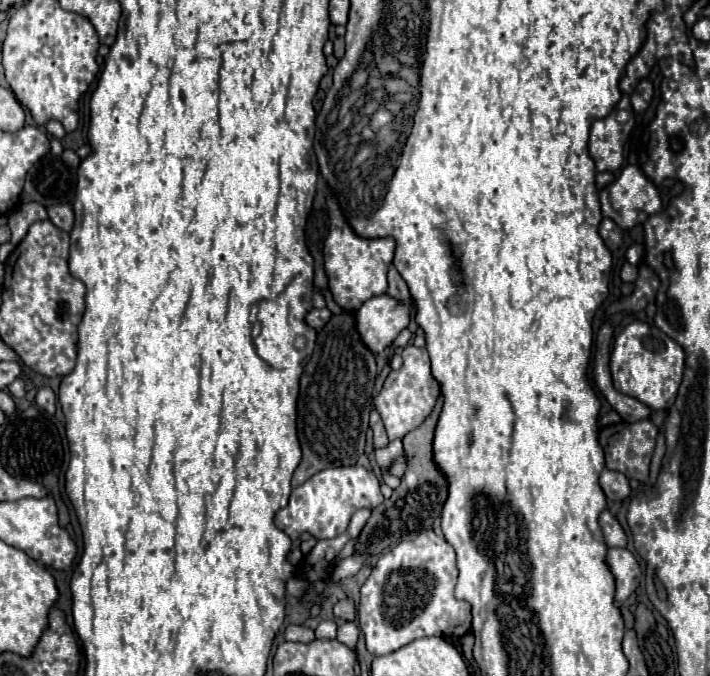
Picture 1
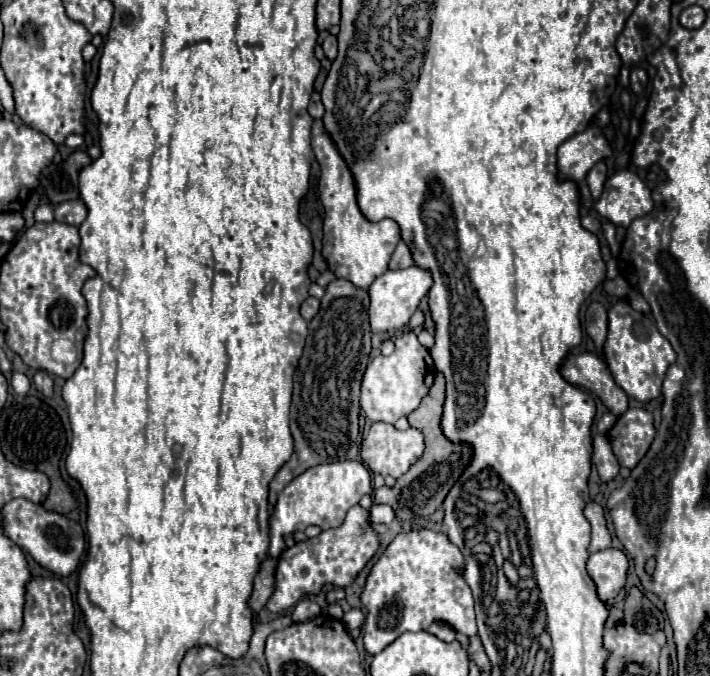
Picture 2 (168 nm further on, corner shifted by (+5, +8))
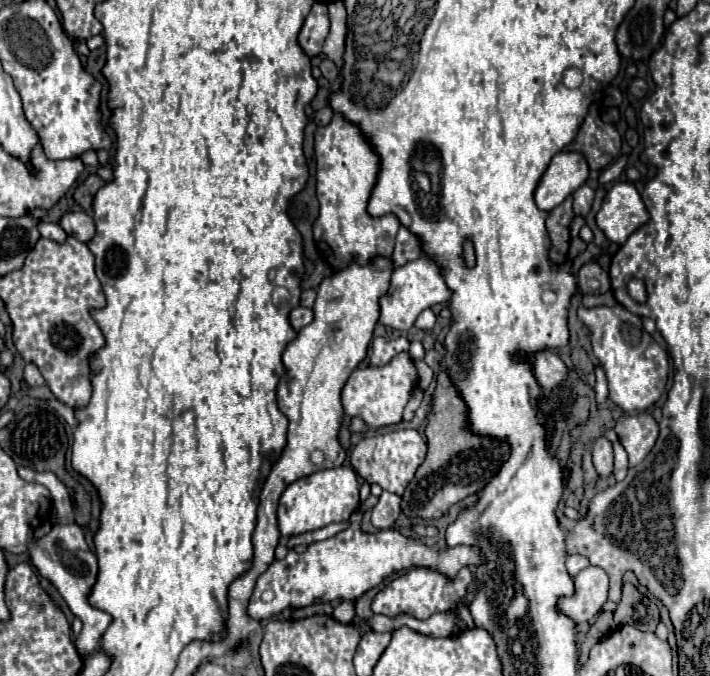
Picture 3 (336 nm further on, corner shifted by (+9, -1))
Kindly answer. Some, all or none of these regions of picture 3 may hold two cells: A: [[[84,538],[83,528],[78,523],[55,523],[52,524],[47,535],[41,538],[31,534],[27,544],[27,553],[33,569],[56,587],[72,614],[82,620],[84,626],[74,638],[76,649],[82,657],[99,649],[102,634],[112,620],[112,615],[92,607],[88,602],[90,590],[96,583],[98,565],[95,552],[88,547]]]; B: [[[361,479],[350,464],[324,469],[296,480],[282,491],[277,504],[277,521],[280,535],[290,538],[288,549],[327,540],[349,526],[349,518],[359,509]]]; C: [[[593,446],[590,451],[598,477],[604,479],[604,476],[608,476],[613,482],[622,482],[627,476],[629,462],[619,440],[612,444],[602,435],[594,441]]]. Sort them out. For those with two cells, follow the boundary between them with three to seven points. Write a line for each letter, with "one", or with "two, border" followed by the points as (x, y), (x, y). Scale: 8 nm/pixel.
A: one
B: two, border (348, 521), (328, 523), (322, 527), (288, 537)
C: two, border (612, 444), (612, 461), (612, 477)

